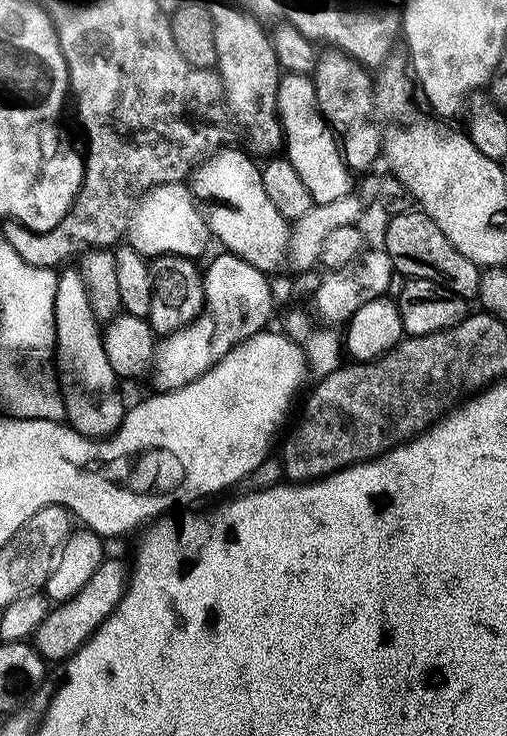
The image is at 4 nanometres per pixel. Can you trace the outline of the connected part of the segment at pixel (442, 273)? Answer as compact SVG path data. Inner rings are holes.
M413 210L403 212L397 216L388 216L388 225L384 228L384 241L382 247L392 259L392 267L401 277L413 280L429 280L435 284L443 284L455 296L465 298L475 297L480 285L481 267L466 254L458 254L454 246L450 246L450 238L434 226L434 222L425 212Z

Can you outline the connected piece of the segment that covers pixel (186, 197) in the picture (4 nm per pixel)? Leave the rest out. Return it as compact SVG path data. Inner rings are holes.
M159 184L145 192L136 201L131 216L128 217L128 231L126 233L127 247L140 252L145 258L157 256L191 256L200 258L204 247L210 244L208 224L200 205L192 196L189 185Z

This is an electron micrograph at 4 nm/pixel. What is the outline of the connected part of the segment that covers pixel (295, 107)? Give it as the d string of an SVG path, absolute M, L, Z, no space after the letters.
M284 72L280 77L276 106L280 113L280 125L284 128L284 152L286 158L298 170L306 190L310 190L313 204L335 202L338 198L353 191L353 173L340 153L340 141L328 119L320 111L316 97L316 87L312 84L311 75L302 72Z

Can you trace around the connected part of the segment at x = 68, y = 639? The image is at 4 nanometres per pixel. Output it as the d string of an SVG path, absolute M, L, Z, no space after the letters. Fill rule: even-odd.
M103 559L94 574L91 574L90 580L70 599L57 603L32 633L30 643L38 655L46 662L69 660L96 633L102 621L116 609L124 596L129 575L129 569L122 561Z

